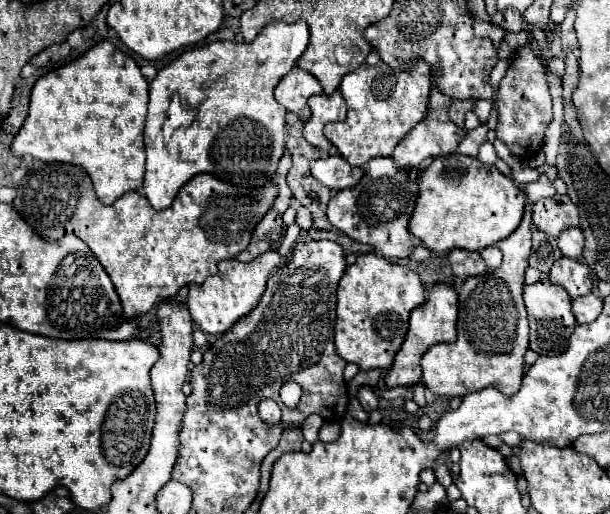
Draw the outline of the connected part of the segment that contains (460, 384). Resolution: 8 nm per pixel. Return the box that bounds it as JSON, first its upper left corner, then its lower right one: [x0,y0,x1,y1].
[421,202,531,396]

